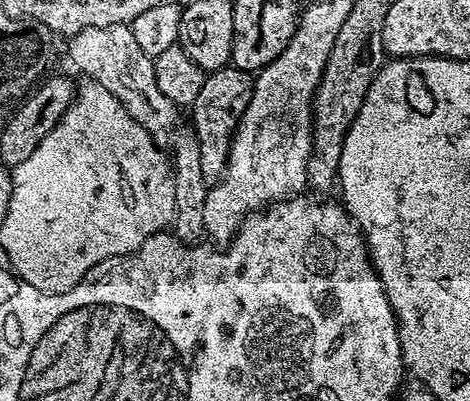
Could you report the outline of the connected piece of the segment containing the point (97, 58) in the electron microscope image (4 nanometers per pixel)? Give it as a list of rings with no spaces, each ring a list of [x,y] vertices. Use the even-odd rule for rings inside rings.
[[[131,25],[86,28],[71,35],[69,42],[72,43],[68,46],[68,58],[84,73],[83,77],[102,84],[106,92],[122,103],[131,118],[146,128],[157,146],[167,147],[178,125],[178,108],[162,96],[158,80],[154,80],[154,59],[138,48]]]

